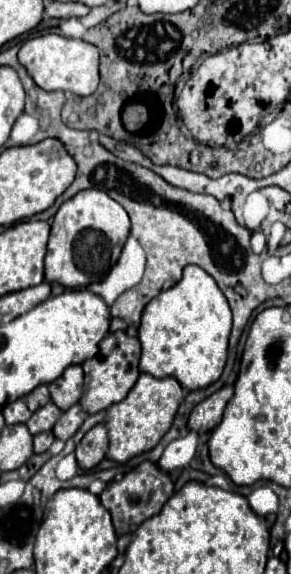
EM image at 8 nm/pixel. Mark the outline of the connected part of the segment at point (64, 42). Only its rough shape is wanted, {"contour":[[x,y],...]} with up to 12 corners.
{"contour":[[54,33],[18,59],[44,91],[84,97],[100,81],[99,49]]}

